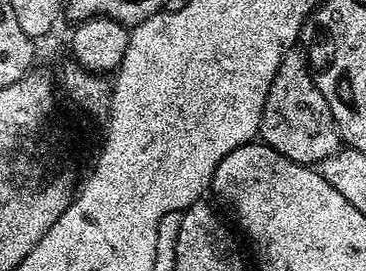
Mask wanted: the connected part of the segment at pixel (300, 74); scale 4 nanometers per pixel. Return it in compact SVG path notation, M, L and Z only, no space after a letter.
M295 47L286 52L284 59L280 59L280 67L276 67L272 87L268 87L268 95L264 99L258 137L261 144L272 147L280 155L311 167L336 155L343 148L344 142L336 127L332 107L328 99L320 95L320 87L316 87L310 63L301 48Z

